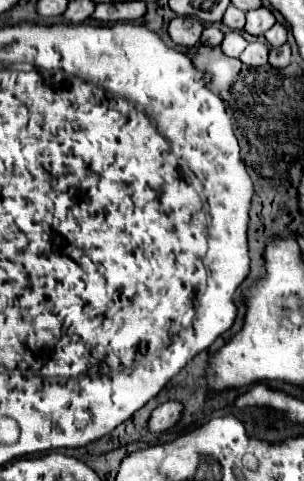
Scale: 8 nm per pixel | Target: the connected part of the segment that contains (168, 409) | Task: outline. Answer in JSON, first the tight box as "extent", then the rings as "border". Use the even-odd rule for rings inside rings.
{"extent":[148,402,182,434],"border":[[[164,402],[160,404],[152,414],[150,414],[150,420],[148,420],[148,430],[152,434],[160,434],[168,428],[172,428],[178,420],[180,420],[180,412],[182,412],[182,404],[178,402]]]}

